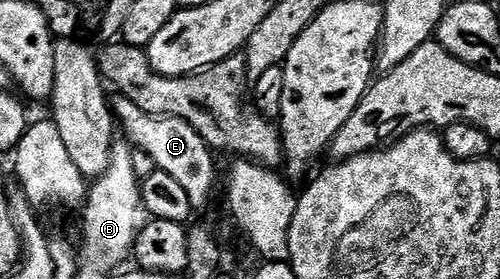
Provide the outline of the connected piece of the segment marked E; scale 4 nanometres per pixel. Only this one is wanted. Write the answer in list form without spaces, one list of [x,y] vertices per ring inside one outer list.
[[[117,98],[114,113],[117,122],[124,129],[125,140],[136,149],[148,153],[155,161],[157,170],[174,177],[189,194],[194,209],[200,209],[210,199],[216,181],[214,153],[201,135],[192,126],[180,118],[146,114],[127,99]]]

